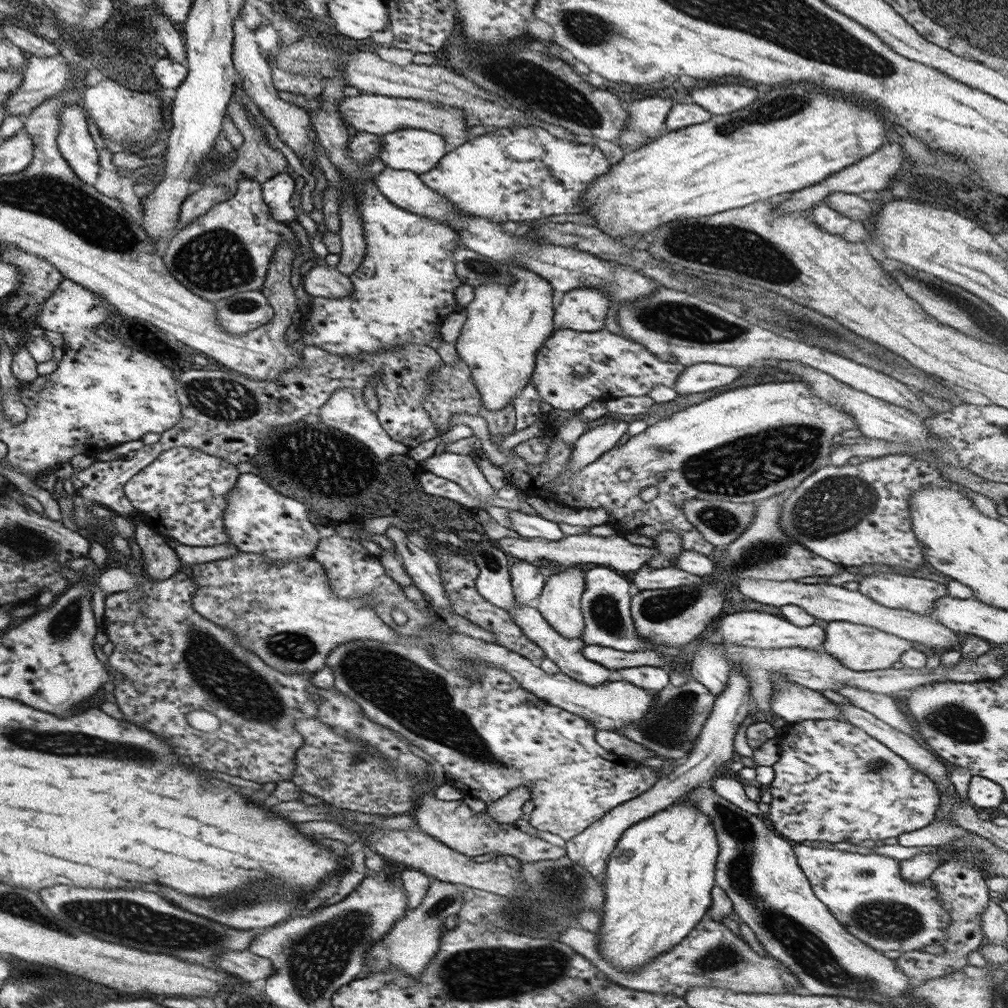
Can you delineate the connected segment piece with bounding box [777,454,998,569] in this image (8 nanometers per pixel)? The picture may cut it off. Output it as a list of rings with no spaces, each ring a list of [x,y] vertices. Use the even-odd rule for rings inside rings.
[[[908,455],[861,459],[860,464],[823,466],[807,476],[791,495],[781,502],[777,525],[785,534],[829,562],[846,566],[887,565],[894,568],[923,569],[922,545],[910,524],[909,497],[927,486],[953,488],[962,492],[984,516],[997,519],[991,498],[947,481],[928,463]]]

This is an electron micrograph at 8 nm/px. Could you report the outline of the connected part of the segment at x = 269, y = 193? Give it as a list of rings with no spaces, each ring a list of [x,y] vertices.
[[[287,172],[275,174],[265,182],[261,183],[261,198],[273,220],[284,222],[286,220],[296,220],[293,207],[289,203],[289,198],[295,188],[293,179]]]

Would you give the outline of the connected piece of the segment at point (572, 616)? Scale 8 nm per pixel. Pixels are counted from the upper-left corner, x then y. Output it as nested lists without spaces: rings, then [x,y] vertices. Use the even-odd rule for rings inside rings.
[[[578,565],[567,567],[548,577],[533,605],[559,636],[580,639],[584,626],[580,609],[583,590],[582,570]]]

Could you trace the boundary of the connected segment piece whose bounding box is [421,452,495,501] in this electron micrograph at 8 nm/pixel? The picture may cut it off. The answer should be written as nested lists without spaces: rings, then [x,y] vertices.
[[[441,452],[436,456],[433,453],[427,460],[423,460],[421,466],[424,472],[459,484],[459,487],[478,500],[485,501],[495,496],[495,490],[486,482],[469,455]]]

